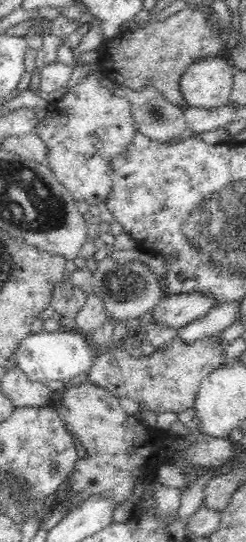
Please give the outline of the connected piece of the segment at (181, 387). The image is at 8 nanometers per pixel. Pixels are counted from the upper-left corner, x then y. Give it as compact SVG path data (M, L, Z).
M215 334L213 337L203 338L192 343L182 342L180 338L176 337L170 345L158 348L155 354L151 356L139 355L138 357L127 355L120 344L108 345L94 359L93 366L88 371L86 382L106 389L106 391L109 391L117 398L130 397L156 414L165 411L178 414L193 407L201 381L209 373L212 373L225 363L225 353L223 353L225 345L218 342L218 337L220 337L220 334Z

